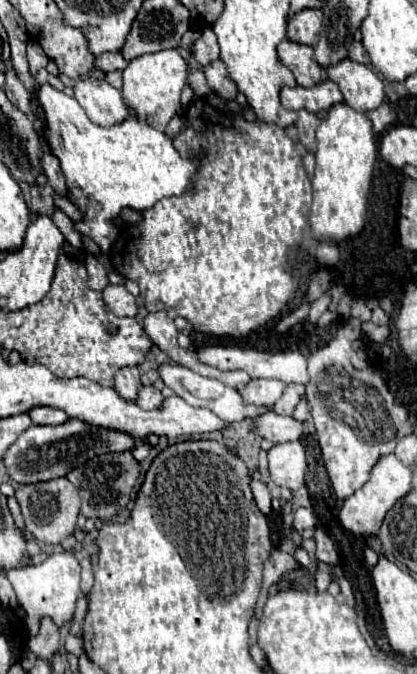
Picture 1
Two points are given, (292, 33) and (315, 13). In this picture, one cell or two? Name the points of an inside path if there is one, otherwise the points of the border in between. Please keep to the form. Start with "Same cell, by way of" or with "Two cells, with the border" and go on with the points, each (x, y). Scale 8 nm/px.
Same cell, by way of (291, 26)

